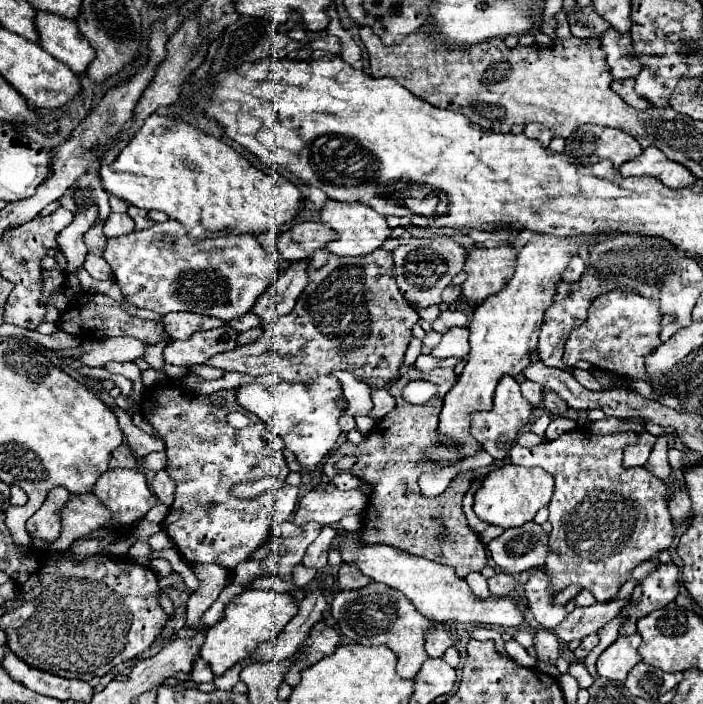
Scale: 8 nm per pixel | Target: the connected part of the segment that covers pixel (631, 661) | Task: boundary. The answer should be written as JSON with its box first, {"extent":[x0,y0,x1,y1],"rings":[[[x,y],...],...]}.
{"extent":[597,634,641,682],"rings":[[[639,634],[633,636],[619,636],[597,660],[599,676],[607,680],[625,682],[629,670],[641,662],[637,648],[641,646]]]}

